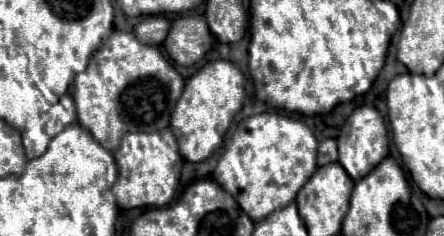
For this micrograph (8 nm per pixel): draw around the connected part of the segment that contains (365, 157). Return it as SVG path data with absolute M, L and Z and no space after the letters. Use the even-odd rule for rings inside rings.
M361 106L357 108L347 122L343 124L339 132L339 164L347 170L347 174L353 180L359 180L361 176L367 176L387 154L389 154L389 142L387 142L387 126L383 116L373 106Z

